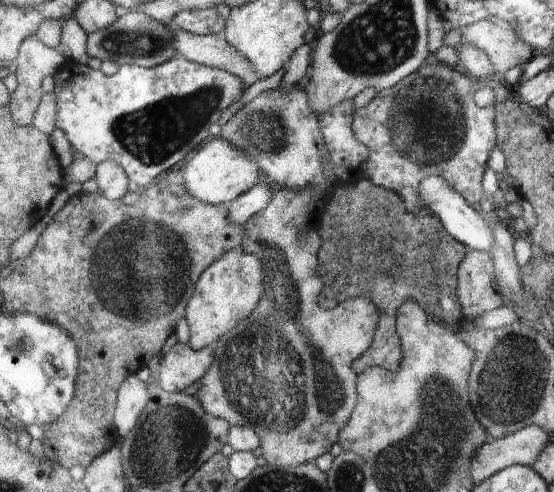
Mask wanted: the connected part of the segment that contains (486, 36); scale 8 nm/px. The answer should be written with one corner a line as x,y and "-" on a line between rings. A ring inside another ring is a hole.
485,19
474,22
466,27
459,27
444,34
444,44
452,46
457,50
459,45
473,45
482,50
491,61
494,68
494,76
500,79
504,78
504,74
509,74
509,70
513,70
513,66
525,67
533,58
533,48
520,35
516,33
511,26
495,24

